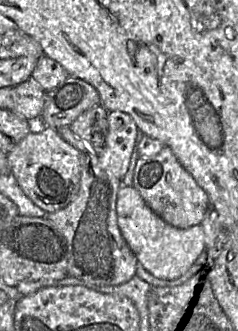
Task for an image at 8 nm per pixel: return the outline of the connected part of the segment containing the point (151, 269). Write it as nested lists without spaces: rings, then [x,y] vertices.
[[[121,183],[116,201],[117,224],[121,234],[138,263],[156,278],[175,280],[185,274],[193,263],[194,255],[203,249],[203,230],[200,224],[187,228],[174,227],[145,203],[132,186]]]

